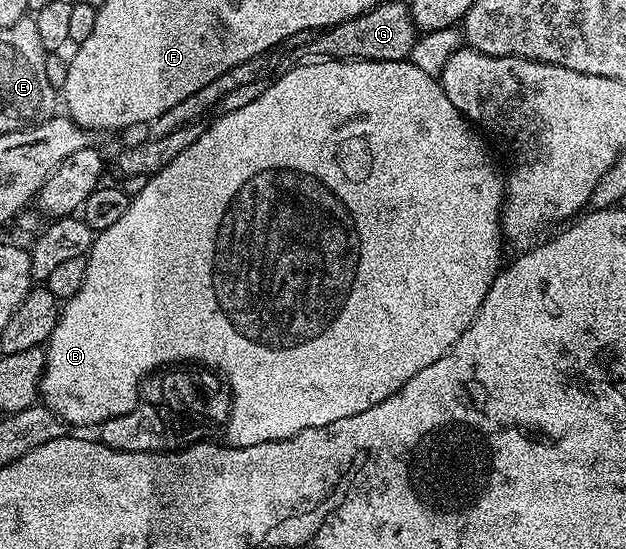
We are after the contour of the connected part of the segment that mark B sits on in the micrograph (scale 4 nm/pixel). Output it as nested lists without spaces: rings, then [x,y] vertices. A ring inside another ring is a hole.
[[[321,58],[319,61],[305,61],[298,67],[289,67],[283,73],[277,74],[265,86],[262,97],[258,101],[250,101],[243,109],[224,111],[221,119],[213,121],[209,127],[205,126],[200,132],[198,141],[190,145],[190,149],[182,149],[166,169],[162,169],[156,175],[151,176],[145,182],[144,187],[137,195],[128,200],[126,213],[122,218],[110,225],[110,229],[99,232],[92,240],[92,247],[87,253],[88,264],[84,280],[80,287],[63,304],[60,319],[54,325],[54,333],[50,333],[47,344],[44,347],[44,376],[40,382],[39,398],[45,407],[53,411],[65,424],[73,423],[76,427],[92,427],[106,422],[109,417],[118,417],[122,413],[130,413],[134,409],[136,399],[140,396],[140,384],[145,378],[163,368],[165,365],[180,365],[185,361],[191,361],[196,365],[203,365],[217,373],[226,380],[229,391],[232,392],[232,412],[228,415],[226,424],[227,442],[233,447],[245,447],[246,445],[262,445],[273,443],[279,439],[289,439],[291,435],[302,433],[302,429],[318,429],[322,425],[330,425],[334,421],[342,421],[342,417],[354,417],[354,413],[366,413],[366,409],[374,409],[386,397],[390,397],[414,373],[422,373],[426,365],[434,365],[438,357],[442,357],[456,344],[458,337],[466,333],[470,321],[478,313],[490,285],[496,280],[501,270],[500,243],[502,244],[502,232],[500,230],[500,213],[502,210],[502,191],[496,188],[496,175],[490,168],[484,167],[484,143],[475,135],[473,124],[461,115],[458,109],[446,97],[444,88],[440,86],[439,78],[435,75],[422,73],[411,61],[374,61],[373,59],[329,59]]]

